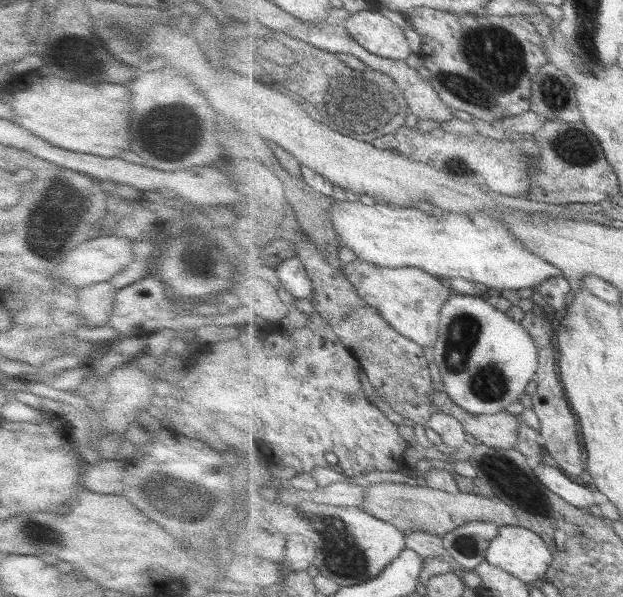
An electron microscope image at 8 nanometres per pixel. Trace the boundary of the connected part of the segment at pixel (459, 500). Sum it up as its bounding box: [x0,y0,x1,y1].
[362,482,518,537]

